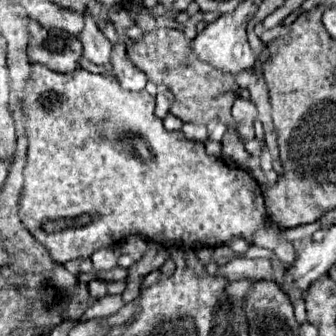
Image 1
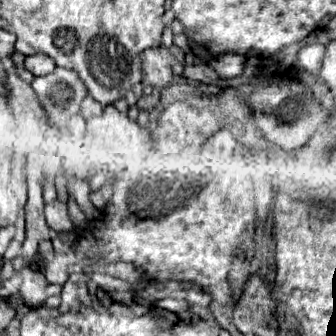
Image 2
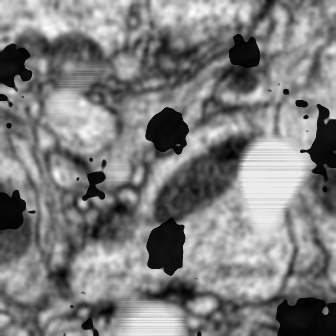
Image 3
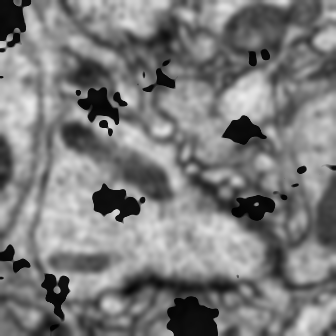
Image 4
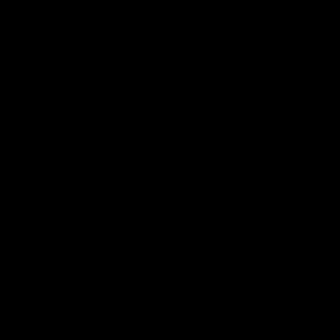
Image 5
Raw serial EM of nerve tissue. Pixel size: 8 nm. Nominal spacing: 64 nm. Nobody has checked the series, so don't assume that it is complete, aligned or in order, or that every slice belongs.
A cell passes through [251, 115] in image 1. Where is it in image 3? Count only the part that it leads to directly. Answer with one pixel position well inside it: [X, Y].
[64, 173]

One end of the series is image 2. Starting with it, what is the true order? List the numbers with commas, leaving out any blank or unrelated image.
2, 3, 4, 1

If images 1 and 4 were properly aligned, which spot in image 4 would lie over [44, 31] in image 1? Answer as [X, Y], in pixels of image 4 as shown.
[81, 65]

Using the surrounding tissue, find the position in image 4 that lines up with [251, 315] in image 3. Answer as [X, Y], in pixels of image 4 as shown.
[70, 313]

